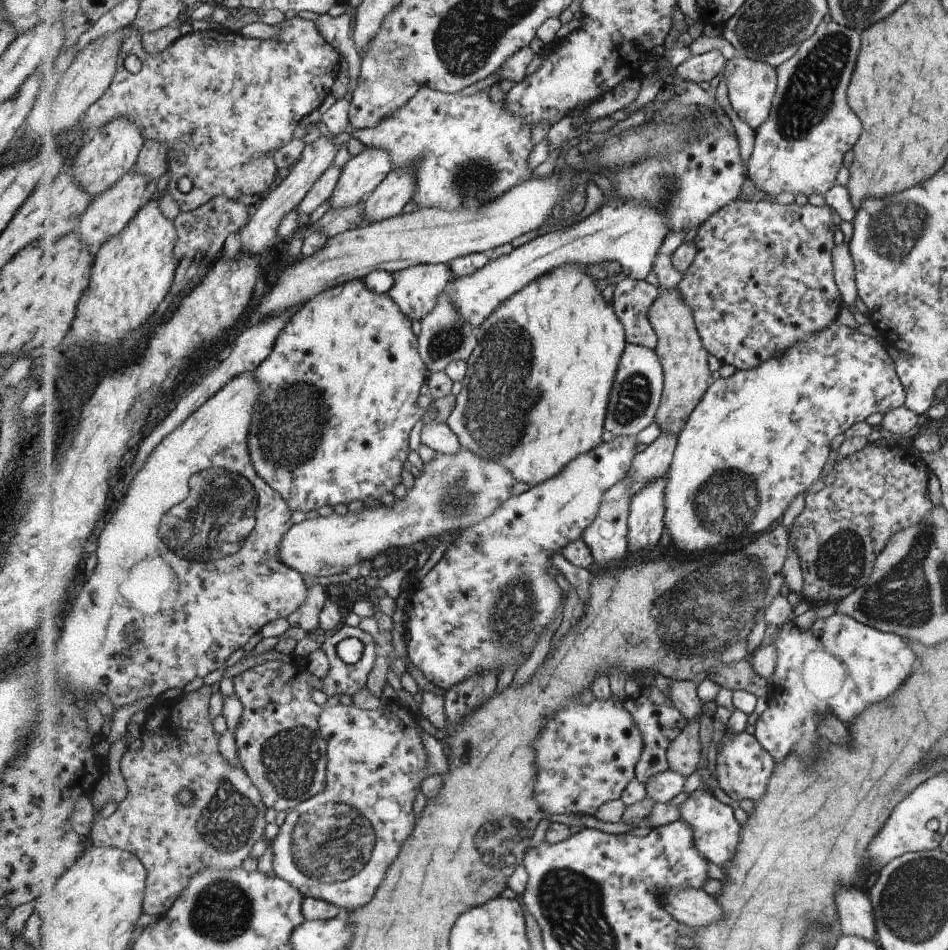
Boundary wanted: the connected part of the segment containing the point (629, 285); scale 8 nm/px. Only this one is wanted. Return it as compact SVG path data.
M626 276L626 278L615 284L611 302L614 303L619 318L626 326L626 337L629 344L633 343L634 345L641 345L656 350L658 345L658 332L651 324L650 308L654 305L654 302L659 298L660 294L660 286L655 287L649 284L649 282L645 282L645 280L638 281Z

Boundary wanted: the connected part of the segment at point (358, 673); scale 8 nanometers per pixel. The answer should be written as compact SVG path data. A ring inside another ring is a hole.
M342 625L336 633L327 637L321 648L327 653L330 660L328 675L321 679L322 687L320 689L327 697L335 695L340 697L342 694L354 696L360 690L367 688L370 674L378 660L372 634L361 630L359 626ZM345 638L359 638L365 644L363 658L355 664L347 664L339 658L337 644Z

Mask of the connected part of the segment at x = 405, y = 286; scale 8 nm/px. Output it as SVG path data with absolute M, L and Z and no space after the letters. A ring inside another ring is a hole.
M429 263L410 266L394 272L395 282L389 294L401 310L414 322L422 321L438 305L439 297L455 279L448 263Z

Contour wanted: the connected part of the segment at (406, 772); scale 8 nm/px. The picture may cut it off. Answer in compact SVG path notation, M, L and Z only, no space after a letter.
M388 702L379 710L361 710L355 704L325 706L319 717L328 744L326 789L287 814L277 836L270 842L275 874L291 883L304 896L321 898L345 908L350 914L368 905L403 842L414 832L418 820L414 804L421 782L427 777L427 752L417 730L421 718L399 702Z

